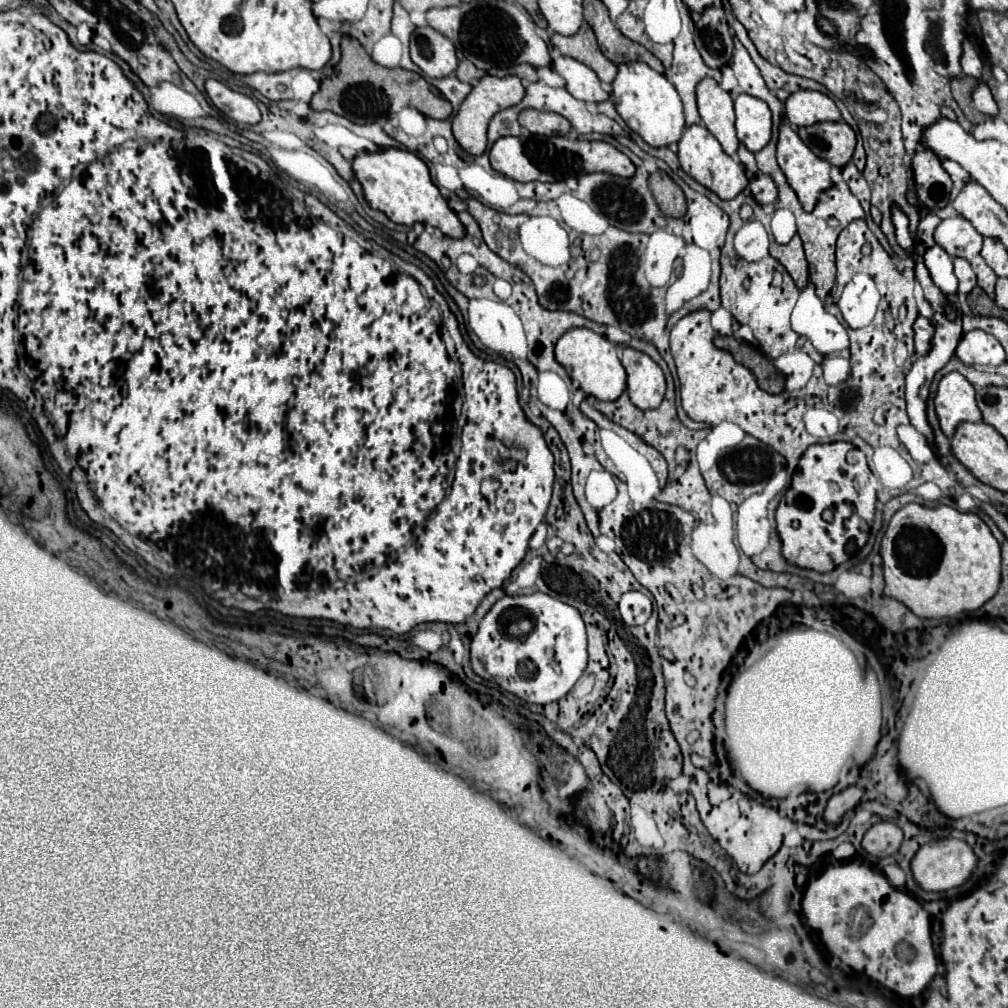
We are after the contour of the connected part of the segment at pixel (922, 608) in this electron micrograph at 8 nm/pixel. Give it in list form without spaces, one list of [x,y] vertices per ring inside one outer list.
[[[914,502],[902,506],[888,524],[888,530],[882,538],[880,556],[886,578],[884,594],[902,602],[922,618],[946,618],[960,612],[978,610],[996,594],[1000,586],[1000,544],[976,514],[958,512],[952,506],[926,508]]]

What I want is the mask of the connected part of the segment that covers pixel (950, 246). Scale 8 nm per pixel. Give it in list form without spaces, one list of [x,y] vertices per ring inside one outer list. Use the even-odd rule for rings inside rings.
[[[946,218],[934,230],[934,240],[940,248],[944,248],[952,258],[962,256],[970,262],[972,270],[978,276],[978,286],[992,298],[994,296],[994,282],[996,274],[980,256],[982,236],[966,218]]]

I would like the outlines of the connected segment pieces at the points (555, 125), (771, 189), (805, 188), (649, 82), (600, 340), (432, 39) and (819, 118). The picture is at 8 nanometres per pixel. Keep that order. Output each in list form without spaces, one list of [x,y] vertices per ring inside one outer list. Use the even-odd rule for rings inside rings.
[[[524,110],[518,120],[522,128],[540,136],[566,136],[570,132],[570,122],[554,112]]]
[[[758,174],[750,184],[750,194],[754,196],[754,200],[758,204],[774,204],[776,198],[778,198],[778,190],[776,190],[776,184],[770,176],[766,174]]]
[[[782,122],[778,128],[778,146],[776,146],[776,160],[790,184],[790,188],[796,192],[800,204],[804,210],[812,210],[816,204],[816,196],[830,188],[830,164],[826,160],[820,160],[800,138],[798,134],[790,128],[788,122]]]
[[[628,62],[618,68],[618,76],[612,82],[612,100],[616,104],[616,112],[630,126],[630,130],[642,136],[644,142],[652,148],[676,144],[684,134],[682,100],[676,88],[668,82],[666,76],[654,72],[644,62]]]
[[[570,328],[568,332],[564,332],[564,336],[556,344],[556,360],[586,394],[592,394],[598,400],[616,400],[626,386],[626,372],[620,364],[618,348],[604,336],[588,328]]]
[[[430,26],[416,28],[410,40],[412,62],[430,78],[444,78],[454,74],[458,60],[454,44]]]
[[[798,90],[784,102],[784,112],[794,126],[812,126],[816,122],[838,122],[842,114],[832,98],[816,90]]]

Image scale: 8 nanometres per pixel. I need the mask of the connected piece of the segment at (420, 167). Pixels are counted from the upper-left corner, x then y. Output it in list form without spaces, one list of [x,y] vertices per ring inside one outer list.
[[[378,148],[376,152],[364,152],[352,158],[352,172],[356,180],[362,184],[366,202],[374,210],[384,212],[392,222],[404,226],[422,222],[442,230],[450,238],[464,236],[464,226],[460,224],[458,216],[450,210],[446,198],[432,184],[424,160],[420,160],[414,152],[400,148]]]

